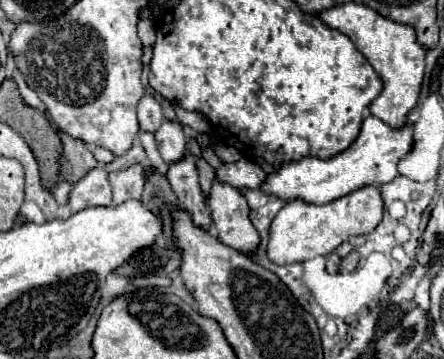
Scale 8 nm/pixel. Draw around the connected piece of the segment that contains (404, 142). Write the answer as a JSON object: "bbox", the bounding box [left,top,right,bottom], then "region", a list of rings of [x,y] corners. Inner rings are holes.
{"bbox":[260,116,412,204],"region":[[[368,116],[362,122],[358,138],[346,148],[344,152],[330,156],[326,160],[306,156],[300,162],[284,162],[280,164],[272,174],[264,178],[260,184],[262,194],[274,196],[280,200],[304,200],[310,204],[328,204],[336,198],[342,198],[362,186],[368,184],[386,184],[398,176],[398,160],[404,156],[404,152],[410,152],[412,148],[412,126],[406,124],[404,128],[396,130],[384,124],[376,116]]]}

